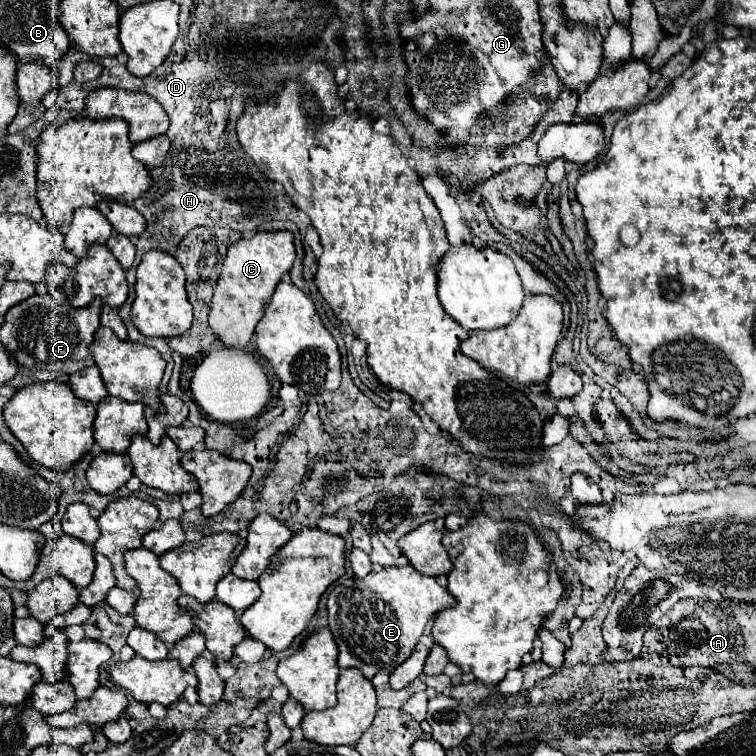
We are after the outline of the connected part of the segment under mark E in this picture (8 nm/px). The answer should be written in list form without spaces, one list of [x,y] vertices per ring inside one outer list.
[[[411,565],[401,569],[385,567],[381,571],[371,571],[363,579],[355,577],[351,587],[331,587],[327,611],[329,629],[337,637],[335,643],[339,645],[339,667],[357,667],[367,679],[371,679],[377,671],[393,671],[389,675],[391,689],[407,687],[423,671],[423,663],[429,653],[429,647],[419,643],[425,625],[439,611],[455,605],[453,601],[455,599],[435,581],[435,577],[421,575]]]

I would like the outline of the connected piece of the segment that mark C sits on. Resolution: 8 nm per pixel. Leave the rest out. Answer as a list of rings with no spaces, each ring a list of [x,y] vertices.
[[[259,231],[253,237],[239,239],[229,247],[209,311],[209,327],[225,347],[245,349],[251,343],[255,325],[261,321],[275,285],[291,269],[293,261],[295,245],[291,231]]]

